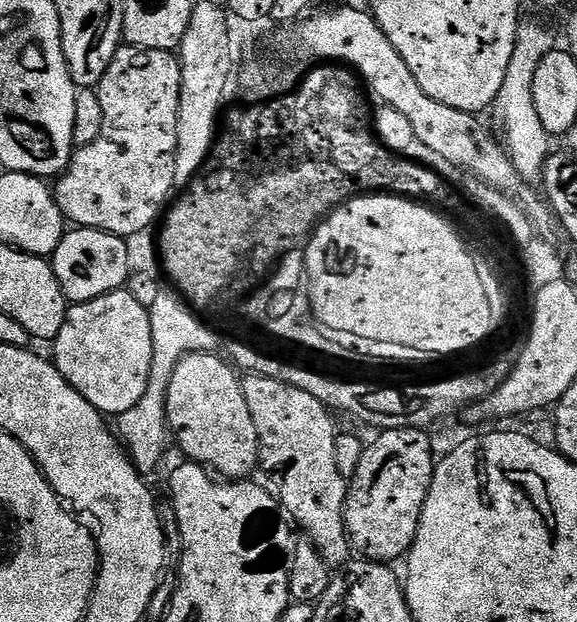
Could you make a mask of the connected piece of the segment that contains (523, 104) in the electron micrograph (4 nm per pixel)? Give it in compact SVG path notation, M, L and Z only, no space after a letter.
M530 20L519 23L516 50L512 52L512 62L508 62L508 74L504 74L504 86L500 86L500 94L494 99L493 111L498 111L502 119L502 128L506 131L505 145L508 155L514 161L516 170L523 179L533 186L543 183L546 161L552 155L550 143L552 137L544 130L544 122L540 122L540 114L536 114L536 102L532 98L532 82L536 82L536 66L544 58L544 54L555 51L554 36L542 24Z

